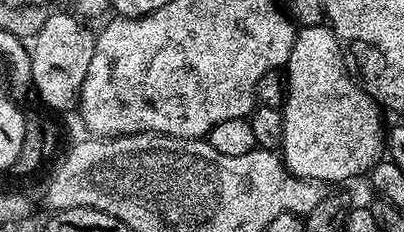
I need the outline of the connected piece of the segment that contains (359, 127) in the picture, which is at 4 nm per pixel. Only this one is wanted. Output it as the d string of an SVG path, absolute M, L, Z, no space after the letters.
M328 26L301 27L298 30L295 45L291 45L287 86L280 113L283 117L283 139L279 154L289 173L298 175L300 179L330 185L329 183L341 183L344 179L353 179L356 175L364 176L386 150L387 123L381 120L382 108L355 78L341 42L333 36Z

